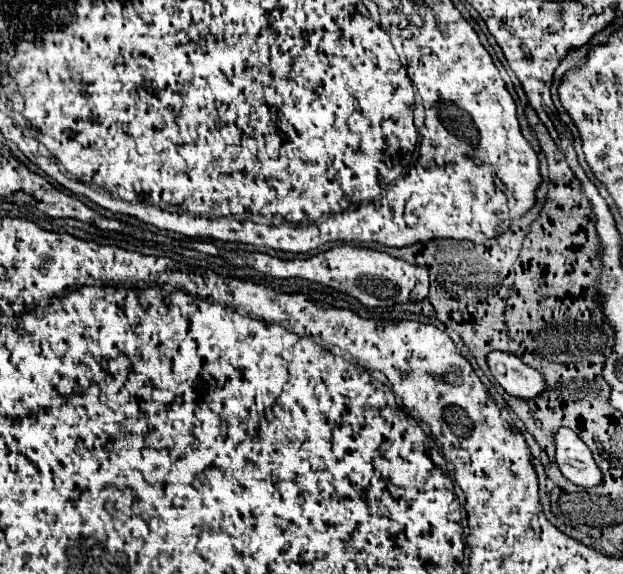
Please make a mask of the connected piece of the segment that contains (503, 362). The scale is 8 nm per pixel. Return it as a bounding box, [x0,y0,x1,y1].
[488,352,546,398]

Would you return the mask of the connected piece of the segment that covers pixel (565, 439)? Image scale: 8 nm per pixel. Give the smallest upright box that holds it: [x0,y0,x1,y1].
[556,428,602,488]

